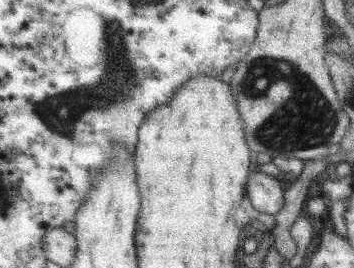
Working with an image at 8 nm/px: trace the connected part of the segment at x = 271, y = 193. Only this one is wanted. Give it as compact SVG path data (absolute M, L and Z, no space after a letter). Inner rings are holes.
M254 171L247 190L248 197L260 212L275 216L285 206L285 191L274 176Z

